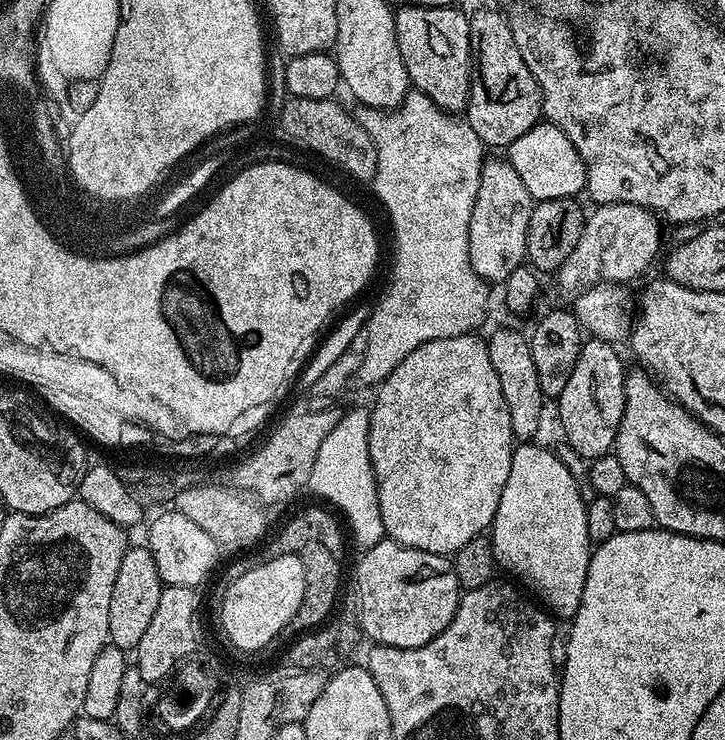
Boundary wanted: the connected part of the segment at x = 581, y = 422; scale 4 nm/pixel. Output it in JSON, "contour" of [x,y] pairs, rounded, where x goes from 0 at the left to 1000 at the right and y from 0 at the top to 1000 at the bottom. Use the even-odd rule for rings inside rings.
{"contour":[[[807,458],[800,466],[797,489],[792,489],[792,505],[786,505],[786,516],[781,516],[781,527],[775,527],[770,538],[778,589],[807,624],[840,615],[848,607],[852,576],[863,549],[863,496],[844,470],[848,469],[837,459]]]}

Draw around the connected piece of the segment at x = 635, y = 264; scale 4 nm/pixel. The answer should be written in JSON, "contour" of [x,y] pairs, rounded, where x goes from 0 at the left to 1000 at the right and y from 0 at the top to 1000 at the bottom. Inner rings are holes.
{"contour":[[[830,276],[815,284],[806,299],[803,322],[792,332],[792,343],[764,369],[768,392],[785,403],[799,400],[821,384],[865,385],[866,378],[880,377],[910,341],[912,299],[906,288],[873,276]]]}

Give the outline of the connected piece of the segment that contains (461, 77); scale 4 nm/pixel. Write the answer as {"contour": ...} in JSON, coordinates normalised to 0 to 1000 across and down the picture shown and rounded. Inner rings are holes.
{"contour":[[[559,4],[559,11],[545,12],[543,41],[549,46],[549,69],[554,72],[554,84],[560,84],[560,100],[567,118],[588,127],[608,149],[619,154],[634,154],[646,145],[651,105],[654,101],[654,61],[648,57],[647,18],[633,16],[628,8],[617,11],[589,11]]]}

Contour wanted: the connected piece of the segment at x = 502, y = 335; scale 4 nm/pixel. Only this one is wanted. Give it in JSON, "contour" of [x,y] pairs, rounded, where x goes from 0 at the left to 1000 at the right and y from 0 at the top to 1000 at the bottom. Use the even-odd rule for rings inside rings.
{"contour":[[[690,443],[670,464],[676,473],[676,489],[687,505],[687,518],[692,522],[692,538],[698,538],[698,554],[703,554],[706,588],[713,596],[728,597],[745,578],[745,566],[750,562],[753,536],[742,516],[742,499],[737,495],[734,461],[712,443]]]}

